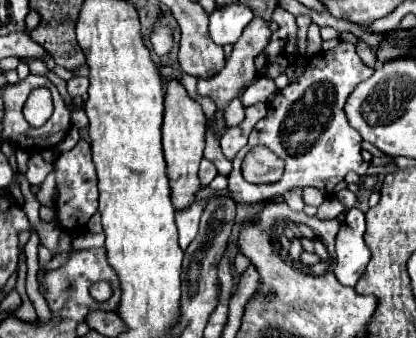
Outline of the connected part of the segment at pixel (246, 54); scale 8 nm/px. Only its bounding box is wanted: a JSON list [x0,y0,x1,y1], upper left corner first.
[196,17,270,135]

